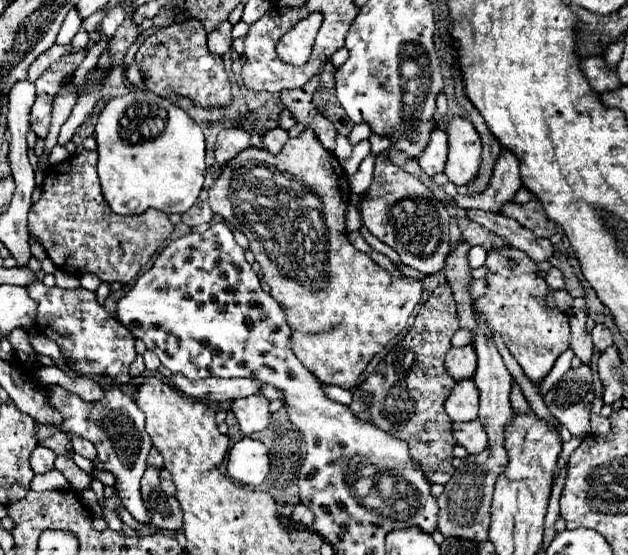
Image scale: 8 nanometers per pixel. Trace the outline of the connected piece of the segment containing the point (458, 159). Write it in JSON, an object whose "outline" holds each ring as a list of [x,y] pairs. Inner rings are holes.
{"outline":[[[453,119],[447,127],[449,135],[449,157],[445,165],[445,175],[455,185],[469,185],[479,171],[481,163],[481,141],[475,133],[471,121]]]}

